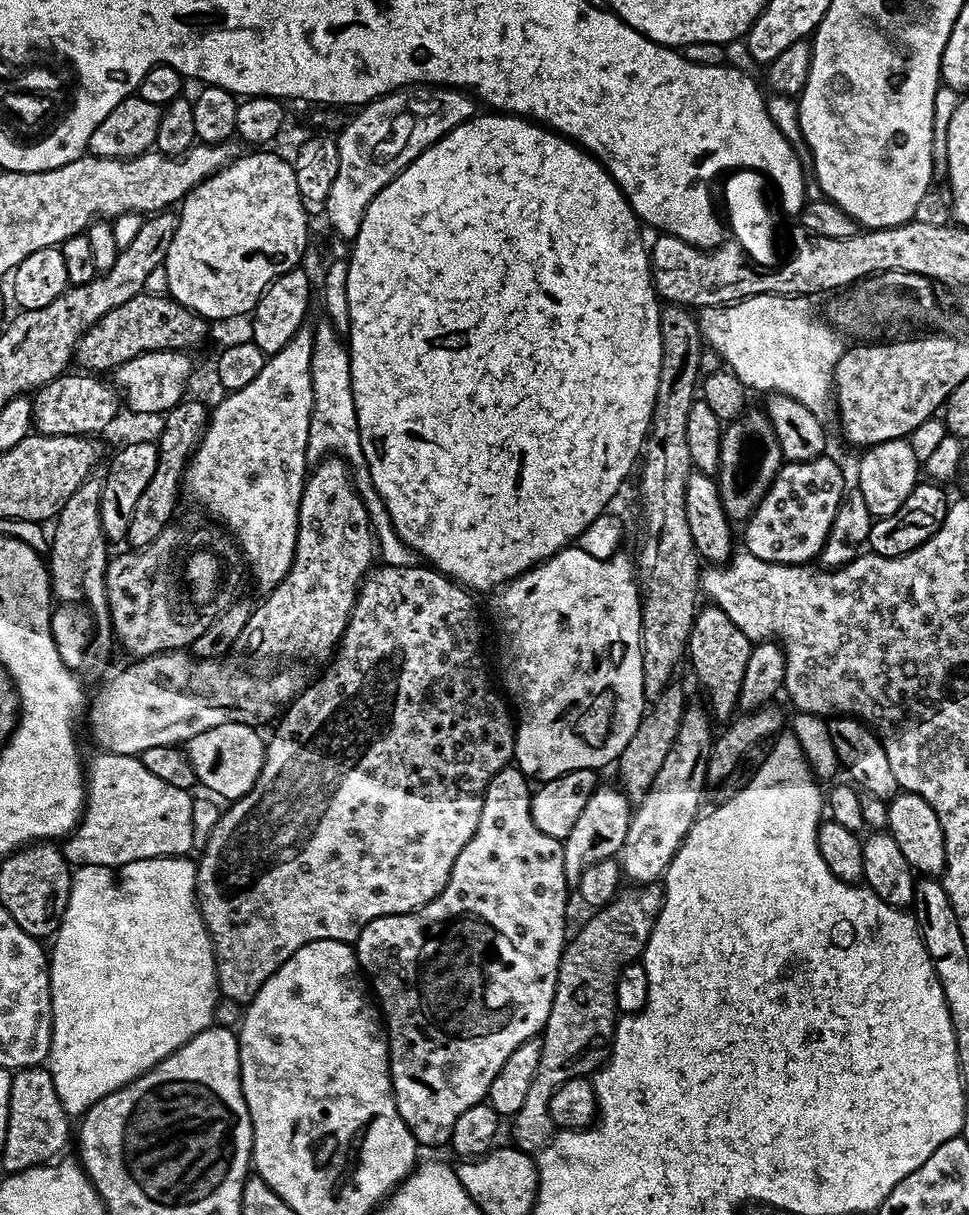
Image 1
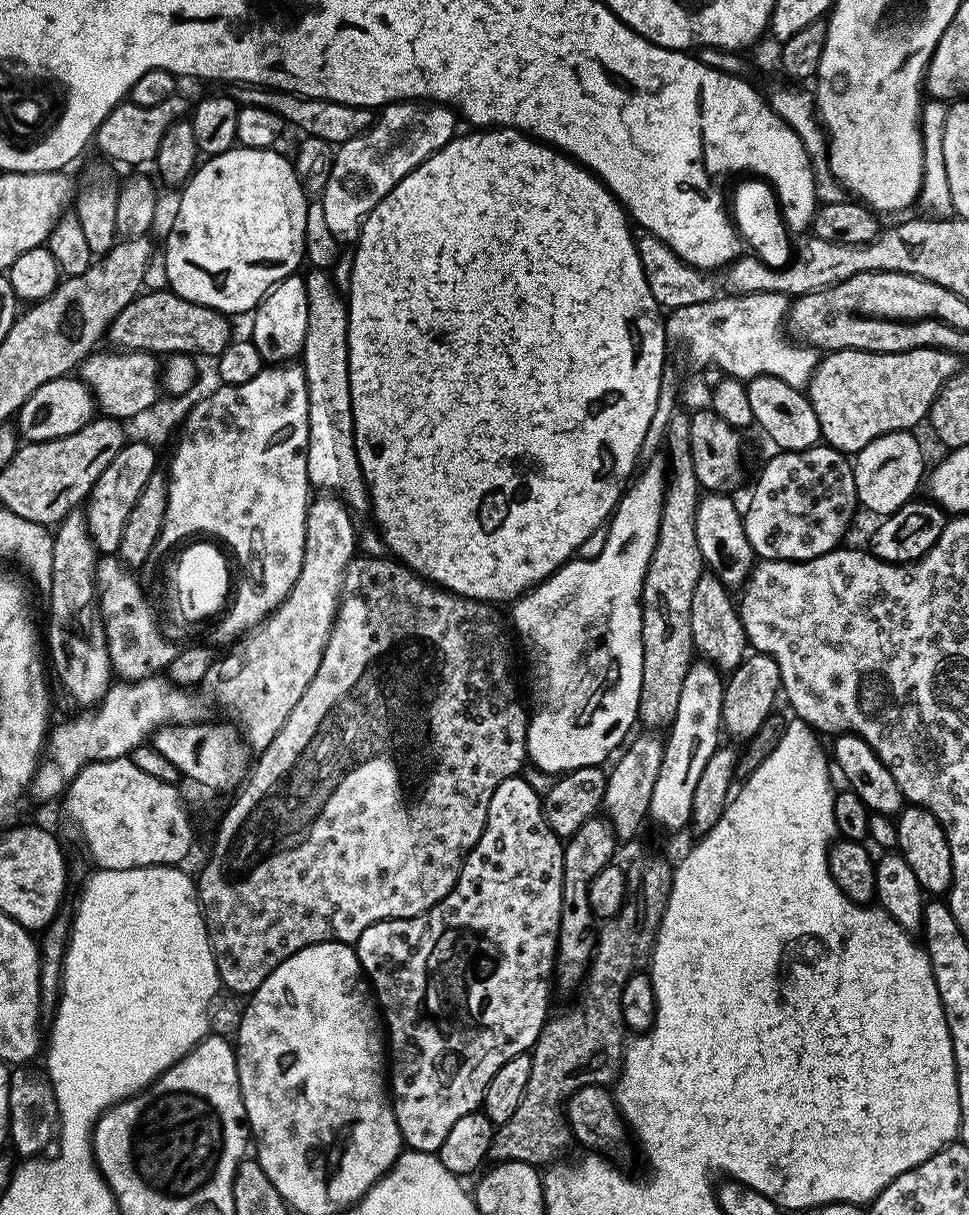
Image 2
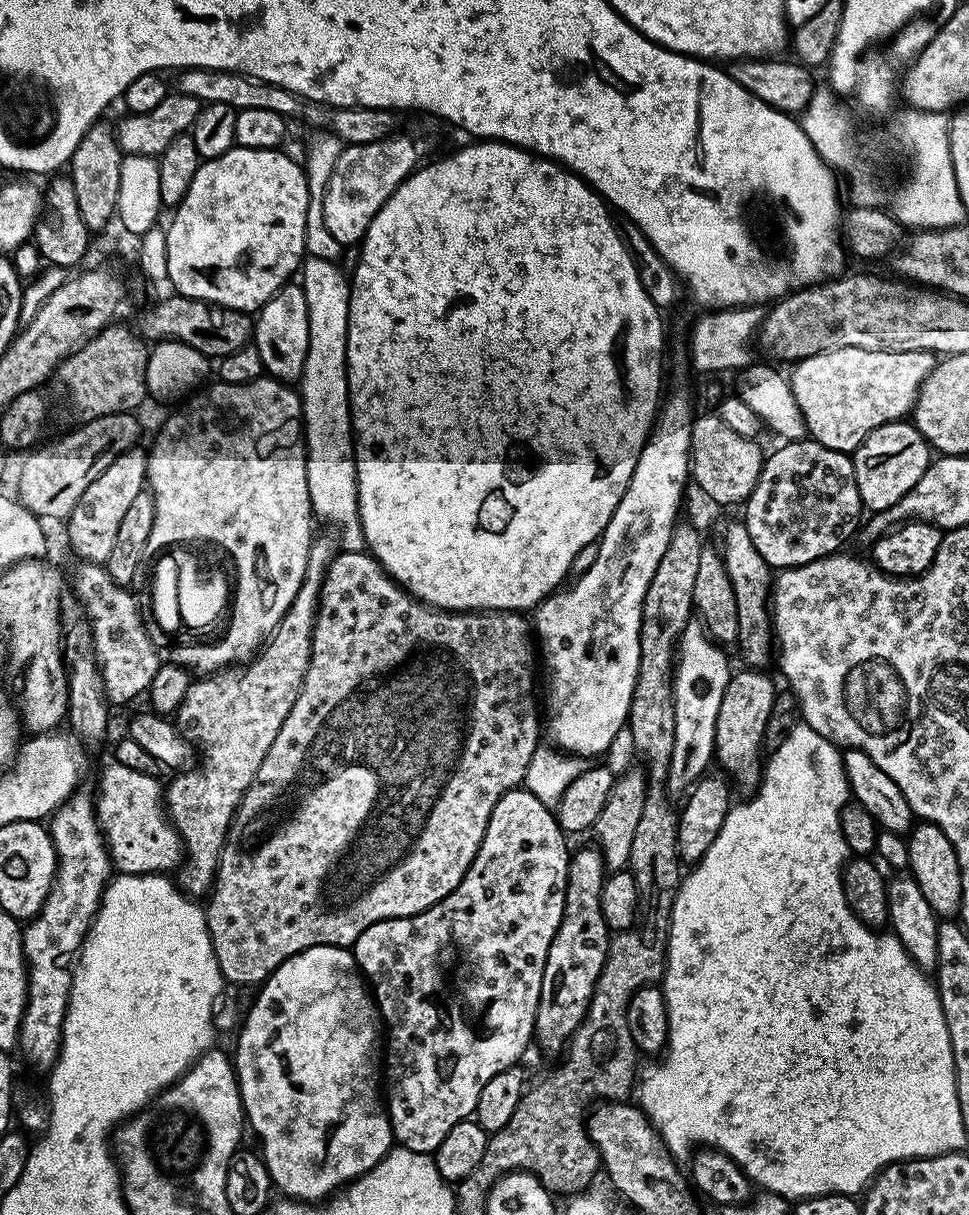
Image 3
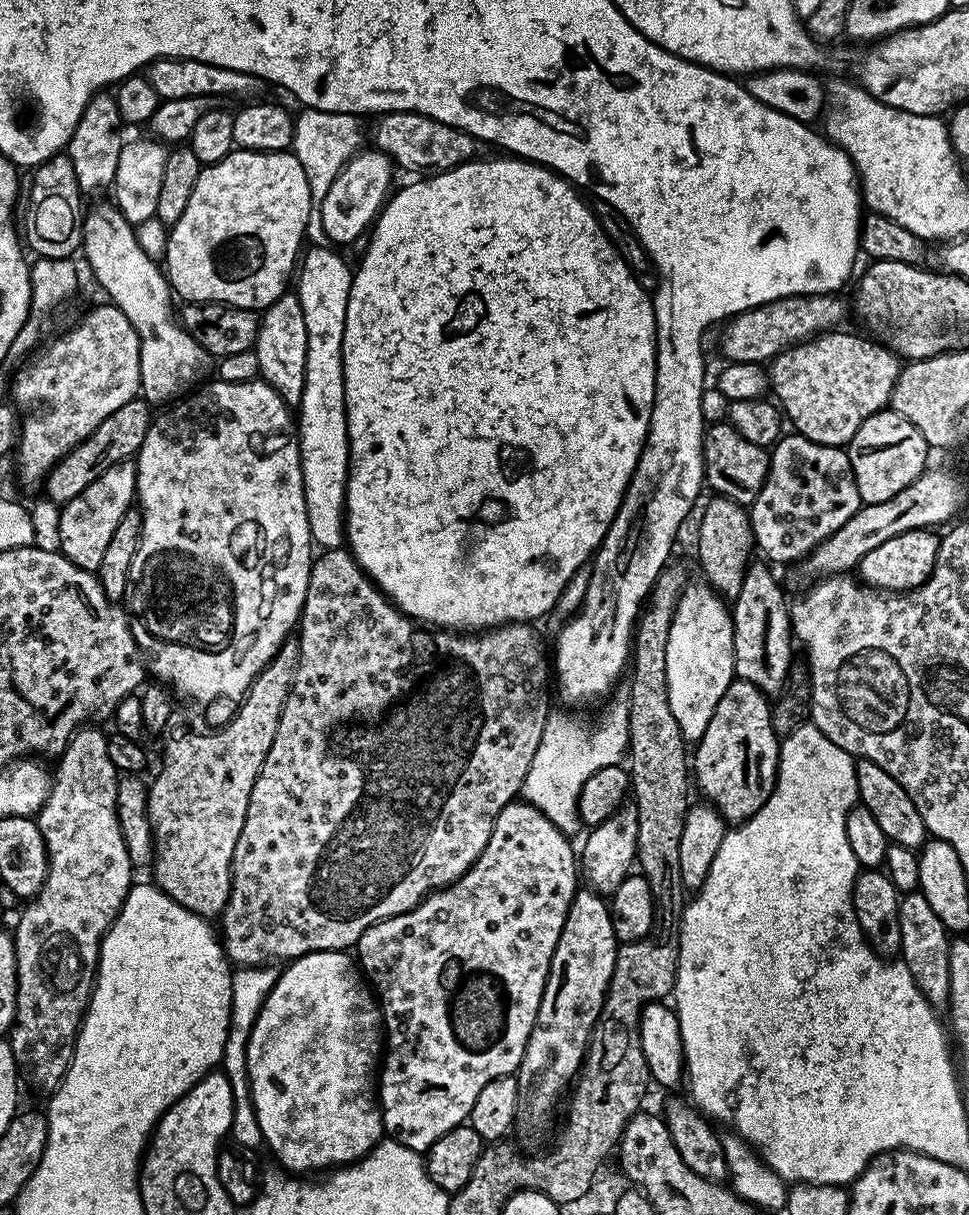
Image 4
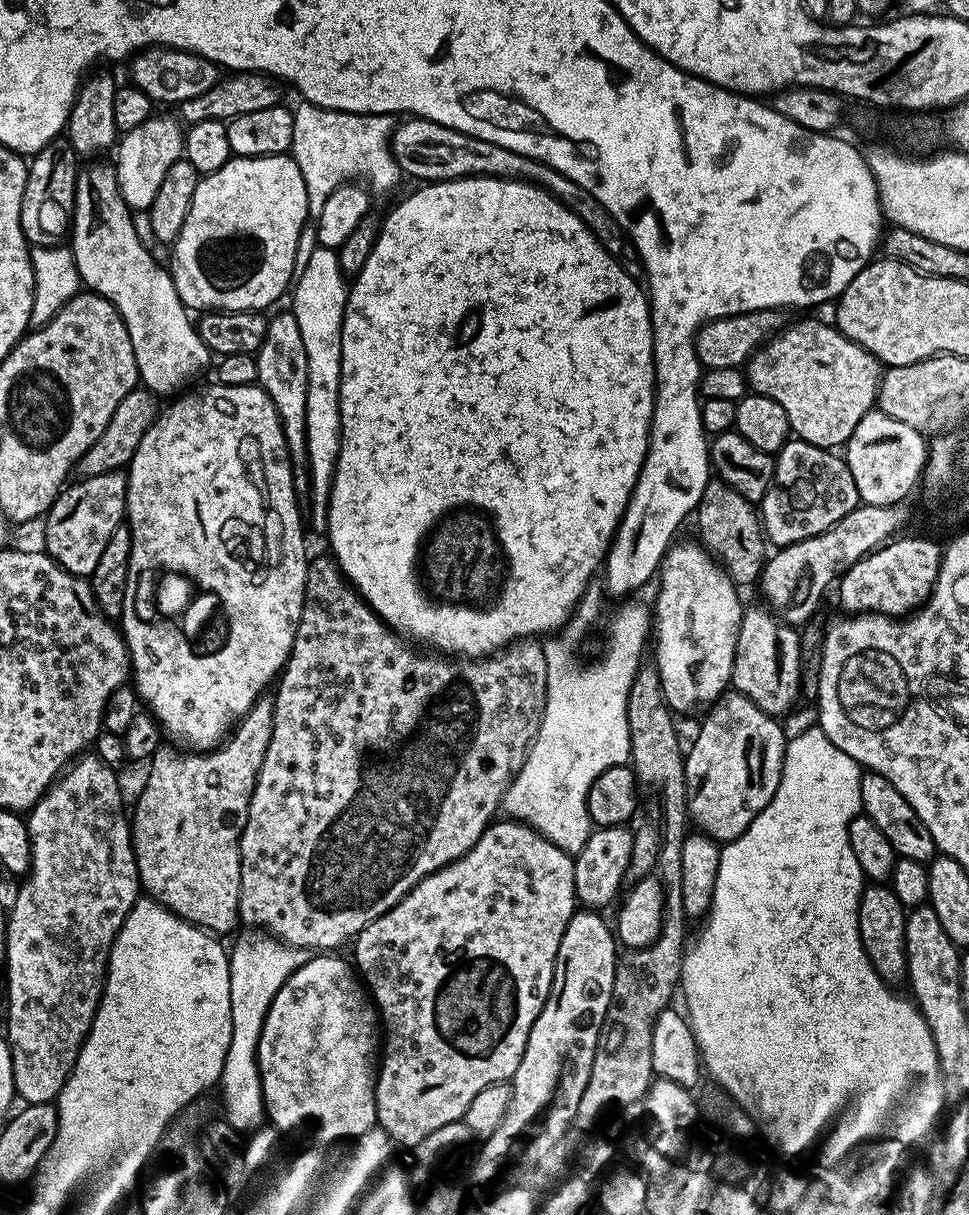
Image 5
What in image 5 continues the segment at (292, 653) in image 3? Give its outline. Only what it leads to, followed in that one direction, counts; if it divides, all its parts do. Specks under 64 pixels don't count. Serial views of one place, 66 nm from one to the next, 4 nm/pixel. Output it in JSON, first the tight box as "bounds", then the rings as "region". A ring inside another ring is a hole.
{"bounds":[130,698,274,934],"region":[[[261,698],[244,719],[232,729],[230,735],[219,748],[213,748],[210,752],[194,752],[191,750],[181,754],[171,743],[161,743],[160,749],[152,756],[147,765],[148,777],[144,780],[144,789],[136,800],[136,809],[130,812],[130,827],[132,829],[132,849],[136,855],[136,869],[140,875],[140,887],[151,899],[157,900],[163,908],[173,912],[175,916],[182,917],[186,922],[195,924],[196,927],[204,929],[209,934],[221,934],[228,932],[232,927],[237,927],[240,919],[238,910],[238,898],[242,886],[242,870],[240,869],[240,839],[242,830],[248,821],[250,810],[250,798],[254,794],[254,786],[258,782],[258,774],[262,770],[262,758],[266,758],[266,746],[270,746],[270,734],[274,734],[274,706],[272,700]]]}

